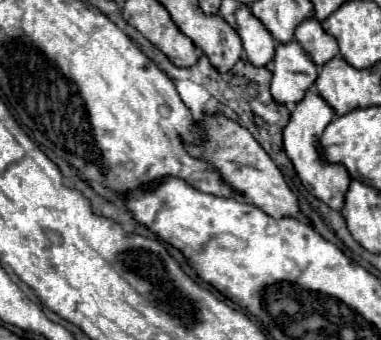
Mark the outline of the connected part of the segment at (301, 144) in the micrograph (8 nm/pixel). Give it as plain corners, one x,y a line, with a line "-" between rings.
308,90
304,94
304,98
296,104
296,108
290,114
290,120
284,128
284,150
288,154
288,158
292,160
298,178
302,180
304,188
320,198
322,202
326,202
330,208
334,210
342,210
344,204
344,194
348,190
350,184
350,174
342,164
330,164
324,158
324,152
320,148
320,136
322,130
328,126
328,122
334,118
334,108
314,90

